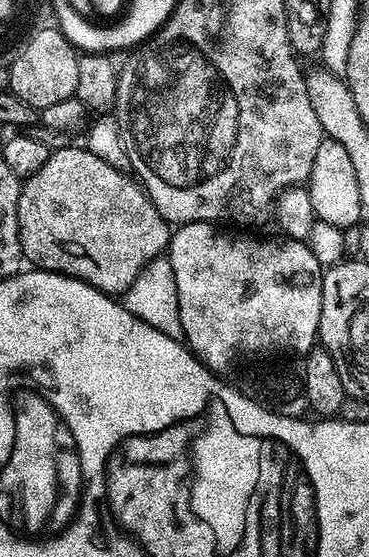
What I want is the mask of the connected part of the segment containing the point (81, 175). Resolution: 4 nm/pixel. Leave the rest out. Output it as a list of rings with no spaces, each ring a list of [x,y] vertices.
[[[78,146],[78,148],[55,147],[50,153],[48,162],[44,162],[44,166],[40,166],[40,170],[22,184],[22,193],[18,199],[18,233],[22,239],[23,257],[29,263],[31,260],[34,263],[31,265],[35,269],[44,272],[58,272],[61,276],[70,276],[73,280],[85,280],[93,288],[98,288],[101,284],[127,284],[131,288],[146,267],[167,251],[172,228],[156,210],[154,203],[146,195],[145,188],[133,175],[127,174],[121,168],[113,168],[111,164],[104,162],[104,158],[96,158],[96,154],[92,154],[85,146]]]

